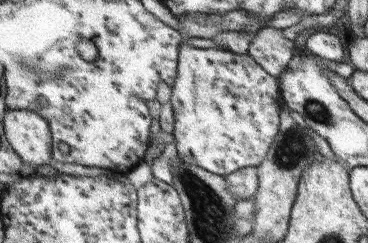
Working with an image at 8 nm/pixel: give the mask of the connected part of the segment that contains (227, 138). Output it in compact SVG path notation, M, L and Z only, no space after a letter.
M184 44L180 50L179 76L172 86L171 106L174 118L174 143L177 156L188 165L199 166L220 176L246 167L256 167L266 160L282 124L280 93L276 77L268 74L251 56L226 49L194 48Z

